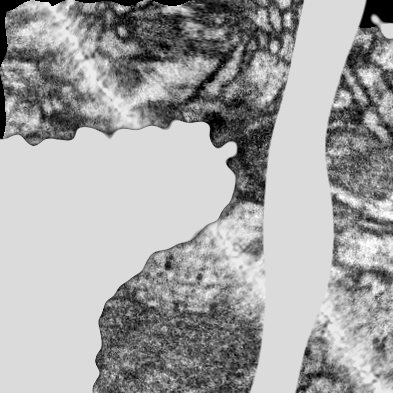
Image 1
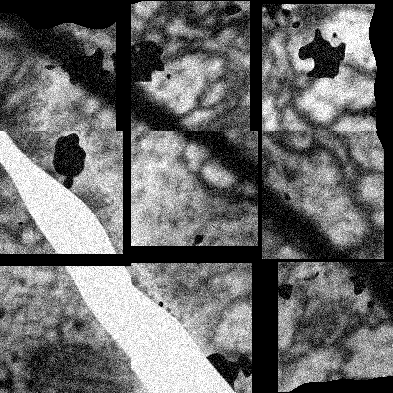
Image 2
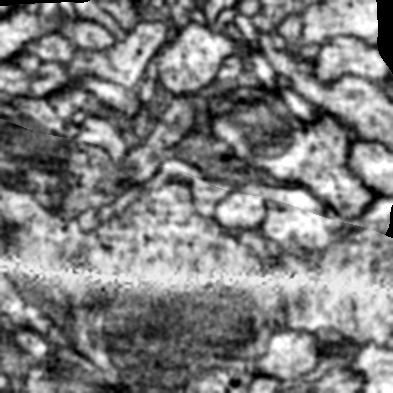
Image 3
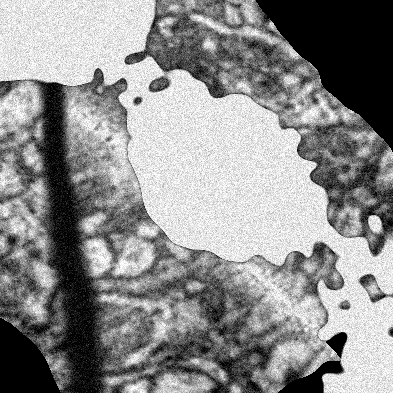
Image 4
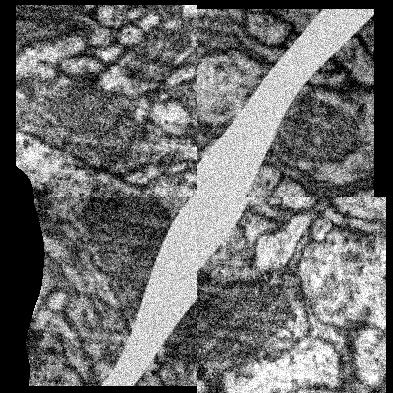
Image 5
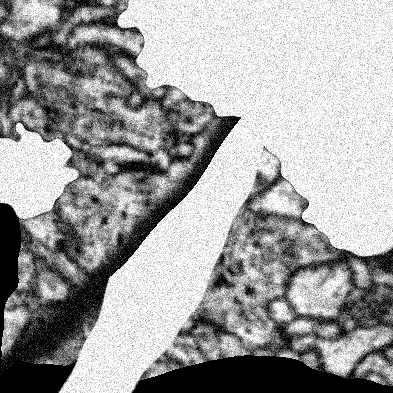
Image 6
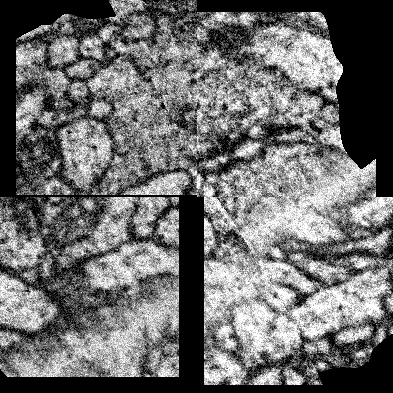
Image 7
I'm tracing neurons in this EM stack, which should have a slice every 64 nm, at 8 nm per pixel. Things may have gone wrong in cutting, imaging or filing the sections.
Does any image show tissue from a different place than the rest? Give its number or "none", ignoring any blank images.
none

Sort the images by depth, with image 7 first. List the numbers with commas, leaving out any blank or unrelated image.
7, 6, 2, 3, 1, 4, 5

